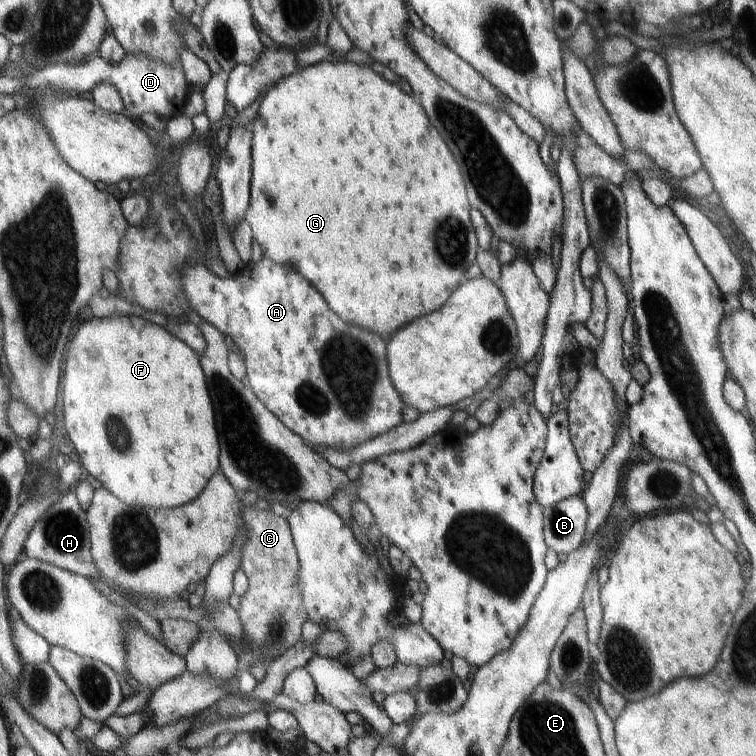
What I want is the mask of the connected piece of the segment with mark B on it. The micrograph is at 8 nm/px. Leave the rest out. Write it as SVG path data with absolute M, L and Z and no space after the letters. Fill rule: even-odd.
M581 495L571 496L544 507L543 530L548 548L556 554L574 552L585 538L588 508Z

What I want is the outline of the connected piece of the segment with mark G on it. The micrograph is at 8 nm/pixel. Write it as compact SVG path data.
M324 60L314 66L298 69L284 77L274 88L270 87L258 108L258 114L253 118L251 199L245 216L252 228L253 240L258 242L264 257L278 264L294 266L308 282L312 282L312 286L318 288L318 292L342 320L378 334L392 334L400 326L412 322L410 318L422 318L442 308L456 287L467 280L464 268L476 263L479 248L474 226L470 222L470 202L466 198L460 168L442 136L434 132L424 108L414 98L414 95L408 96L397 84L384 80L381 74L376 74L368 66L358 66L346 60Z

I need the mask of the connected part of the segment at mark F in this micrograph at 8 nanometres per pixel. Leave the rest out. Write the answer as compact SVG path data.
M140 316L94 317L81 324L67 344L62 406L64 424L82 467L122 502L170 509L196 500L219 466L214 408L200 358L165 327Z

